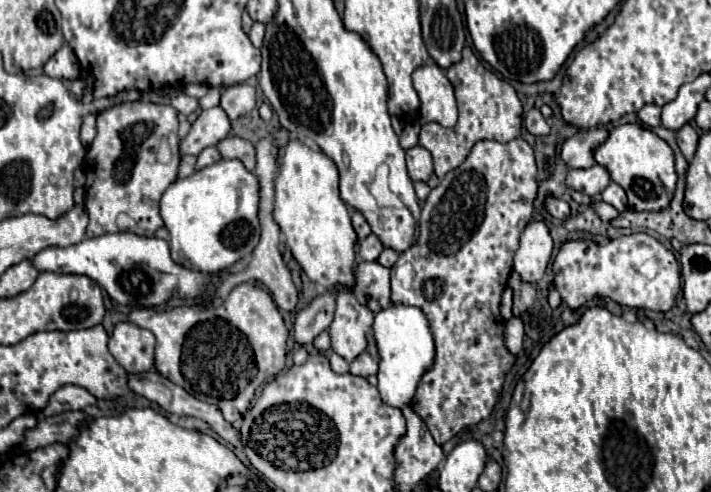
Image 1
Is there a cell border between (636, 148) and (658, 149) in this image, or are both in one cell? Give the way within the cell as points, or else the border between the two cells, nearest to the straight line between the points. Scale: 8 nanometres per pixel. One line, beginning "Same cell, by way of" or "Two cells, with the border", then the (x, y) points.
Same cell, by way of (652, 145)

